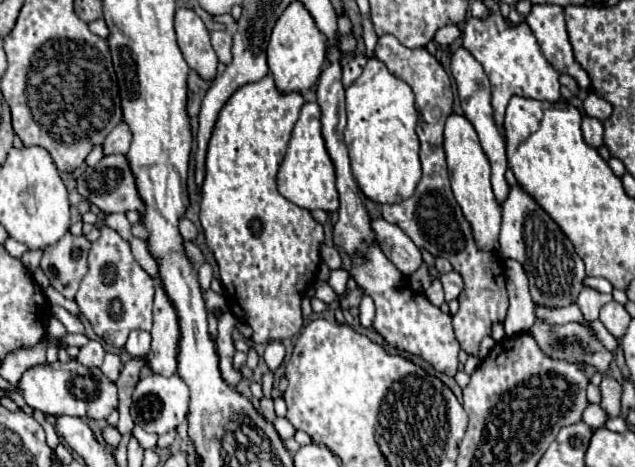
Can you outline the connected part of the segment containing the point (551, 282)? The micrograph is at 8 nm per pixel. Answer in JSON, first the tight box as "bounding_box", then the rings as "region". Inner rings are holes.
{"bounding_box":[499,187,585,307],"region":[[[513,187],[503,203],[503,223],[499,245],[503,257],[519,261],[529,279],[529,291],[533,303],[539,307],[567,307],[577,301],[577,293],[583,289],[585,265],[575,253],[573,243],[563,235],[559,225],[529,197],[521,187]]]}

